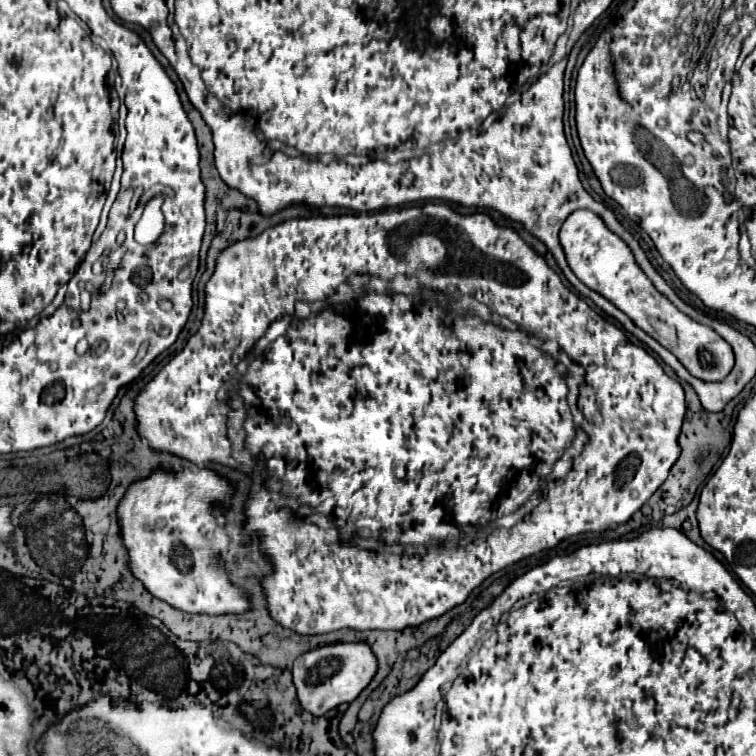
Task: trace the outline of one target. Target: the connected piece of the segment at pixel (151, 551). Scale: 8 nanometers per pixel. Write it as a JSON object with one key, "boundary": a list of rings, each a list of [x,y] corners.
{"boundary":[[[200,468],[196,472],[184,470],[180,474],[158,470],[148,480],[136,482],[128,488],[122,502],[118,504],[118,524],[122,528],[124,546],[130,554],[130,570],[150,594],[184,612],[202,612],[210,616],[240,614],[250,608],[248,596],[234,584],[230,584],[226,572],[218,566],[218,552],[228,548],[228,534],[216,520],[212,502],[228,496],[228,482],[206,468]]]}

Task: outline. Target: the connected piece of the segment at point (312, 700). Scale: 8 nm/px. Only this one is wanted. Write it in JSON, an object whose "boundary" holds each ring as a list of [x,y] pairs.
{"boundary":[[[340,642],[314,648],[296,658],[292,674],[298,690],[300,706],[314,716],[322,716],[342,702],[352,702],[370,684],[378,670],[376,656],[364,642]]]}

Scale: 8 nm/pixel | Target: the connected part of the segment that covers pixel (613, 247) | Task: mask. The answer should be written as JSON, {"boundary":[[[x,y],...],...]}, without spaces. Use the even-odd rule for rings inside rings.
{"boundary":[[[590,210],[572,212],[562,224],[560,244],[564,248],[568,266],[578,276],[578,280],[624,310],[636,326],[658,340],[664,348],[668,348],[684,364],[684,368],[692,372],[692,376],[708,382],[720,382],[734,368],[734,352],[730,344],[724,342],[724,338],[718,336],[712,328],[694,322],[668,298],[664,298],[644,276],[630,248],[606,228],[600,216]]]}

